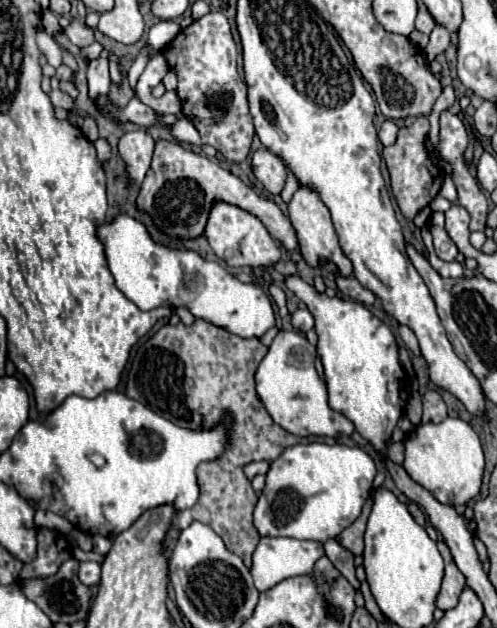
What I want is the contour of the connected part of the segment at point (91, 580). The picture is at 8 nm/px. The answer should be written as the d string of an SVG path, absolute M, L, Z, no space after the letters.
M82 562L80 564L80 572L78 578L82 584L86 584L88 588L96 586L100 582L100 564L98 562Z

